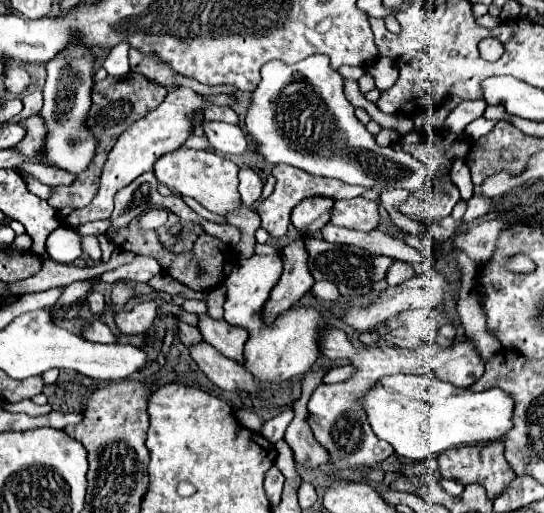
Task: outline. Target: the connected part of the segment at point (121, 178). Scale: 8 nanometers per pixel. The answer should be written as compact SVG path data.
M177 88L173 92L167 94L165 102L147 114L147 118L137 120L133 126L129 126L121 138L117 140L117 146L113 146L113 150L109 152L109 160L103 168L103 176L101 176L101 184L99 184L99 192L93 198L93 202L85 208L73 210L67 218L65 224L67 226L77 226L77 224L85 224L91 220L105 220L111 216L113 212L113 198L115 194L125 188L127 184L131 184L137 176L141 176L143 172L151 172L153 164L157 162L157 158L161 158L163 154L167 154L169 150L179 148L193 132L193 118L197 110L205 110L205 106L209 104L217 104L217 106L231 106L233 98L219 94L213 98L203 98L199 94L195 94L191 88Z

